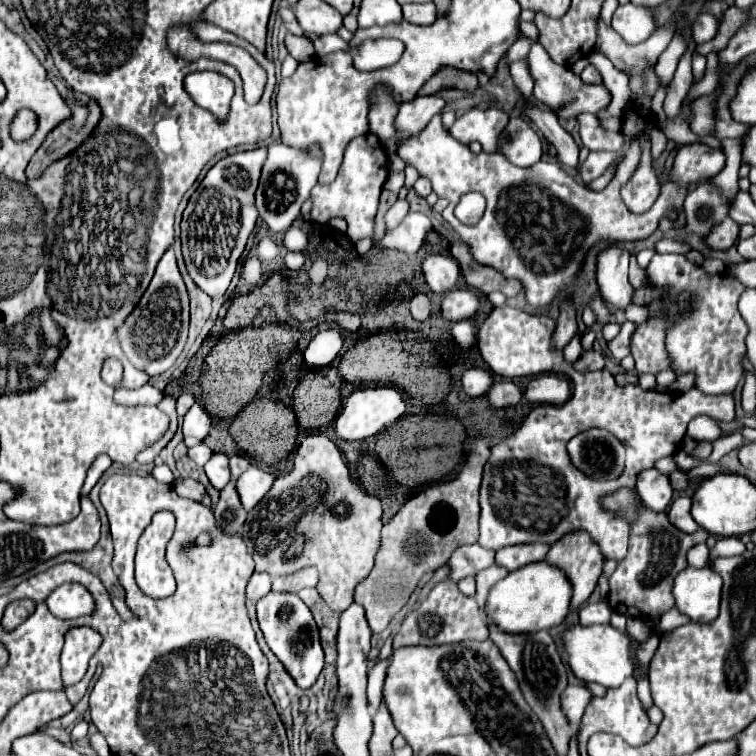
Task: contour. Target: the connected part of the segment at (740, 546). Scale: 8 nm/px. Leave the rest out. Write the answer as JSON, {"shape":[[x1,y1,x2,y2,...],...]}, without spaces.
{"shape":[[731,536,731,538,719,538,717,544,711,548,711,556,739,556,745,552,745,544]]}

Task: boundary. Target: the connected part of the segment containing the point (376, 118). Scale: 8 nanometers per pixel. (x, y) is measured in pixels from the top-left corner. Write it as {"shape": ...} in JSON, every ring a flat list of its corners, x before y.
{"shape":[[379,86,375,90,375,102,369,110,369,126,371,126,371,132,376,134,381,141,395,136,393,116,397,115,399,104,393,100,387,88]]}

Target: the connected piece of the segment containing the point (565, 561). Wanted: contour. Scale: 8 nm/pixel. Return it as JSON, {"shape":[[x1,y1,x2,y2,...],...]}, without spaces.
{"shape":[[573,530,565,538,557,540,549,548,545,560,553,566,561,566,567,572,573,584,571,608,577,608,591,596,605,564,599,544,587,530]]}

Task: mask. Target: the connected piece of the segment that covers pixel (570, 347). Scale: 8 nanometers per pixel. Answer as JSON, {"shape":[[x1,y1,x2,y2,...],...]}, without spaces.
{"shape":[[577,336,573,338,573,342,569,342,569,344,565,346,563,354,565,354,565,358,567,358,567,362,569,362,569,364,573,364,575,360,579,360,579,358,581,358,583,348,581,348,581,342,579,342,579,338,577,338]]}

